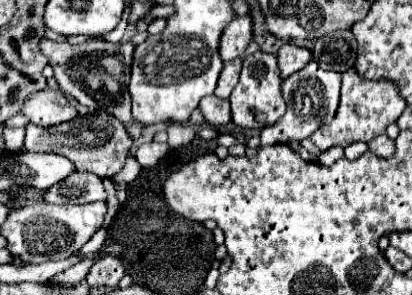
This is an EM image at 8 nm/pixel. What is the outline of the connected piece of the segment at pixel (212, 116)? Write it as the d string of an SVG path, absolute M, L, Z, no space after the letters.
M208 96L208 98L202 98L200 100L200 110L206 118L206 122L210 126L226 126L232 122L232 112L230 112L230 102L228 100L222 100L218 96Z

